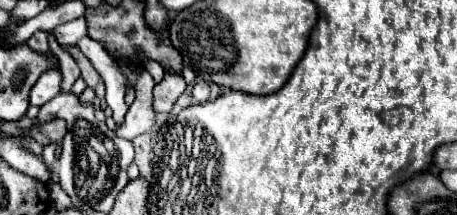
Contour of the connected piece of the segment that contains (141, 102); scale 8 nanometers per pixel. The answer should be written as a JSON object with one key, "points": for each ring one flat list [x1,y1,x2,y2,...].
{"points":[[144,70,138,78,138,86,136,86,136,100,134,104,128,108,124,122,114,130,116,136,120,138,128,138,134,140,138,134,144,134,148,130,152,130,154,122,156,122,156,112,152,108,152,88,154,88,154,80,152,76]]}

